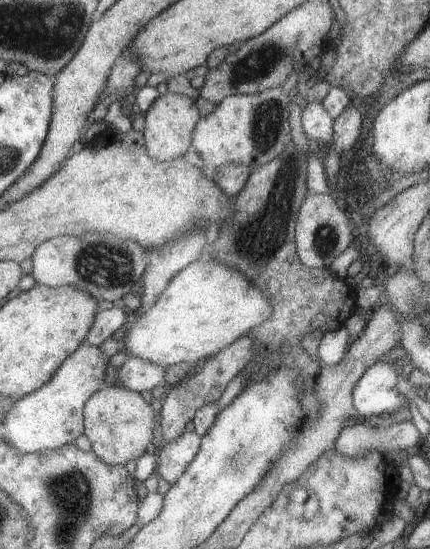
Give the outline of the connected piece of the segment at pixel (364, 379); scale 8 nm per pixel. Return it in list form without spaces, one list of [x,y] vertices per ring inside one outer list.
[[[395,359],[392,361],[375,361],[361,375],[361,379],[355,383],[355,387],[352,389],[352,405],[357,411],[357,418],[366,420],[371,415],[393,413],[401,405],[406,405],[405,396],[399,393],[395,387],[398,377],[405,376],[401,368],[396,369],[395,362]]]

